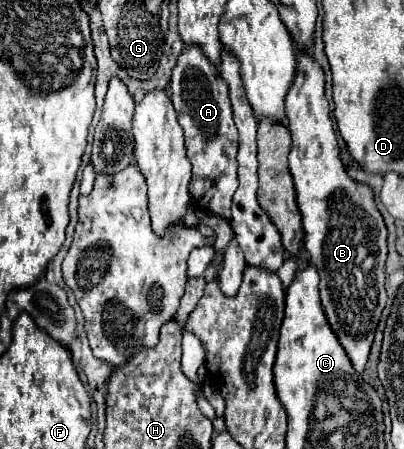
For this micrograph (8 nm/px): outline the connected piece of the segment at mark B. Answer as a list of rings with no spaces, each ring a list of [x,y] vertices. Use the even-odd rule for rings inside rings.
[[[298,52],[298,72],[286,96],[286,114],[292,134],[290,174],[294,178],[296,204],[302,214],[304,248],[310,264],[314,264],[320,274],[320,300],[326,320],[354,370],[362,374],[386,306],[384,262],[388,254],[388,232],[384,218],[376,208],[372,190],[346,174],[330,120],[330,106],[324,98],[324,72],[318,62],[304,52]]]

